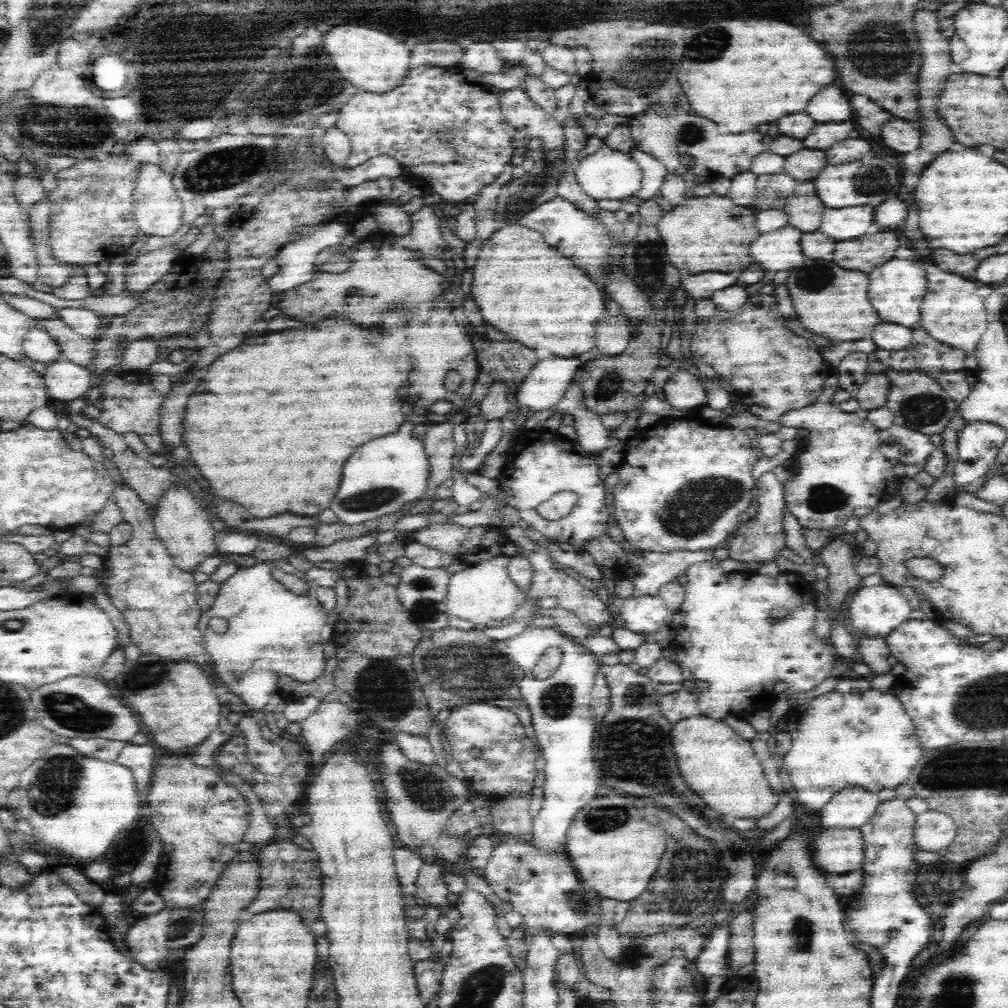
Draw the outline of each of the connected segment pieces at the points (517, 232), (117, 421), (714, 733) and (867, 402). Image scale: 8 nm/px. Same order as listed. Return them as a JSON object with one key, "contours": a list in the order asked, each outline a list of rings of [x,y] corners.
{"contours":[[[[514,223],[506,224],[503,225],[502,228],[496,229],[495,232],[491,234],[490,238],[488,238],[488,242],[485,241],[484,244],[482,244],[484,248],[482,248],[482,252],[479,251],[478,253],[476,266],[473,266],[472,268],[472,270],[474,270],[474,276],[468,274],[470,278],[474,278],[474,282],[472,282],[472,298],[474,298],[474,302],[478,304],[480,314],[484,316],[484,320],[486,320],[488,324],[492,324],[496,330],[504,332],[508,340],[512,340],[512,342],[520,342],[520,344],[524,344],[524,346],[528,346],[528,348],[532,348],[532,350],[548,350],[552,356],[558,358],[578,359],[580,354],[592,350],[592,348],[595,347],[594,330],[596,330],[596,324],[600,322],[602,316],[605,316],[604,310],[606,310],[606,306],[604,306],[604,298],[602,298],[602,292],[600,292],[600,288],[596,286],[596,282],[592,282],[592,278],[588,278],[584,272],[580,272],[578,268],[574,268],[569,258],[564,258],[558,250],[554,250],[552,246],[548,246],[548,244],[544,242],[544,238],[540,236],[539,232],[530,230],[526,226]]],[[[122,375],[102,386],[101,399],[98,408],[102,411],[97,422],[112,430],[114,433],[126,434],[132,432],[140,437],[152,453],[160,454],[165,451],[160,434],[160,406],[165,396],[155,392],[149,382],[132,384],[125,382]]],[[[688,718],[672,728],[672,746],[686,786],[696,792],[712,810],[734,818],[762,818],[776,804],[764,768],[748,740],[740,738],[724,721]]],[[[884,372],[872,373],[854,396],[864,411],[872,411],[887,406],[890,390],[890,377],[884,375]]]]}

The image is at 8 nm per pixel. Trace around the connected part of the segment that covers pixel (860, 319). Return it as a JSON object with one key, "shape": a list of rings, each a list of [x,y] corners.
{"shape":[[[806,260],[800,268],[790,272],[790,280],[785,284],[801,326],[832,342],[870,338],[872,330],[880,324],[868,298],[868,276],[862,272],[844,270],[824,260]]]}

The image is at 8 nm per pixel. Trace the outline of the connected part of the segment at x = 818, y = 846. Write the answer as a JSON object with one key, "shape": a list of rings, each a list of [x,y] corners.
{"shape":[[[858,828],[822,829],[812,848],[814,864],[826,872],[842,874],[863,868],[864,843]]]}

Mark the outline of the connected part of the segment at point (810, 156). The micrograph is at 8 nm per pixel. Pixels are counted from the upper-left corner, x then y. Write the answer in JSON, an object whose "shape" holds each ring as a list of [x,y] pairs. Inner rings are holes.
{"shape":[[[800,150],[786,158],[784,172],[800,183],[804,180],[813,181],[824,166],[826,166],[826,154],[822,150]]]}

